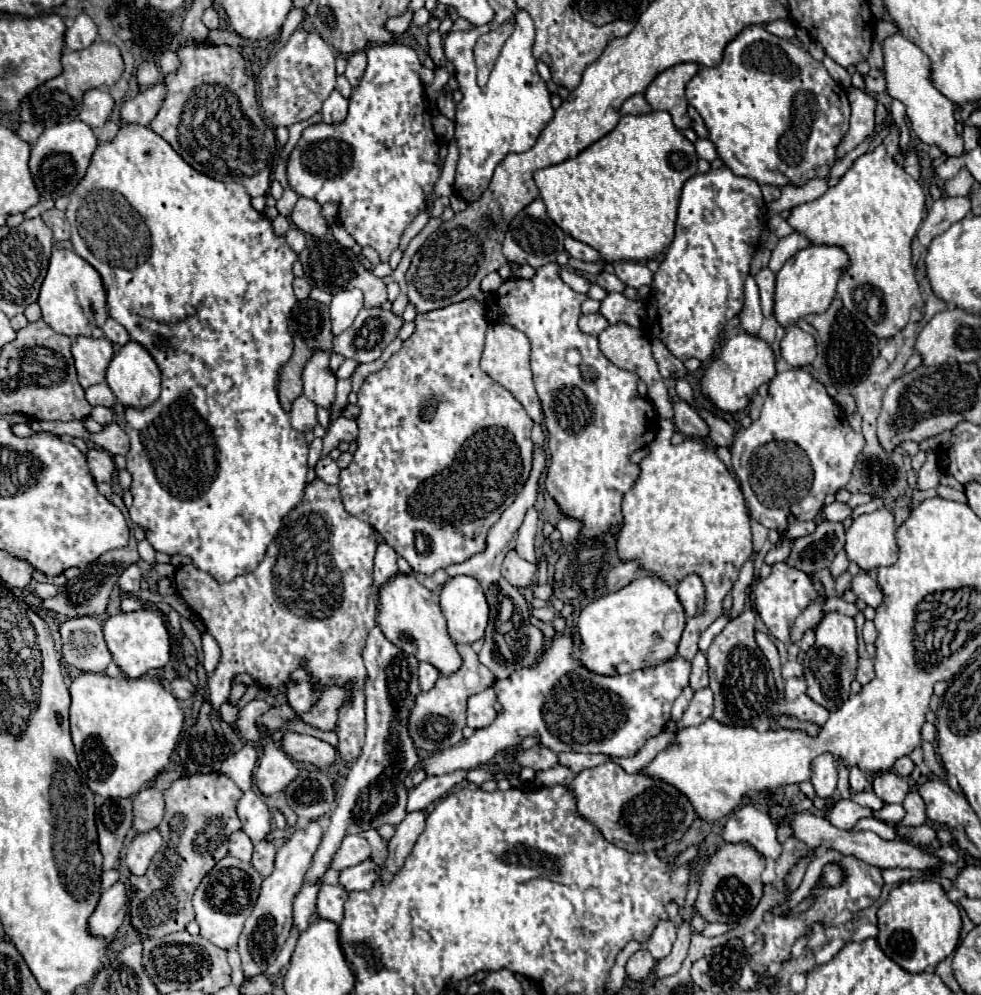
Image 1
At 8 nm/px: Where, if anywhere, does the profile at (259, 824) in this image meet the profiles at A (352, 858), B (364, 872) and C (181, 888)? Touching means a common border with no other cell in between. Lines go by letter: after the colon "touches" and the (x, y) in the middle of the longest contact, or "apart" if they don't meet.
A: apart
B: apart
C: touches (236, 811)

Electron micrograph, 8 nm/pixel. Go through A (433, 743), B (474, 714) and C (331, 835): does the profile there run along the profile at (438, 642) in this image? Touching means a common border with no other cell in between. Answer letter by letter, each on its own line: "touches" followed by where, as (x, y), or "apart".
A: touches (458, 667)
B: apart
C: touches (396, 645)

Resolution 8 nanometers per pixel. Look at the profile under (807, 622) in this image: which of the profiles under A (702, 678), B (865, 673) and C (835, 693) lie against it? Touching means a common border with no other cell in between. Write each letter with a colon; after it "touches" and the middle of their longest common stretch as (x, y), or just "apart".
A: apart
B: apart
C: touches (819, 622)

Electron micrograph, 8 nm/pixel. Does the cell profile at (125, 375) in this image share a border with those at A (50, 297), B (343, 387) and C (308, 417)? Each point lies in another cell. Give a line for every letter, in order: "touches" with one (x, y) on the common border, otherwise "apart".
A: apart
B: apart
C: apart

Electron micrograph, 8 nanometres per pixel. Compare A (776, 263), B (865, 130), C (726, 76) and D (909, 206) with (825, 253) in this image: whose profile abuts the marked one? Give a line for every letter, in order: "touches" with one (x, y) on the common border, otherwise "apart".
A: touches (792, 256)
B: apart
C: apart
D: touches (844, 252)

